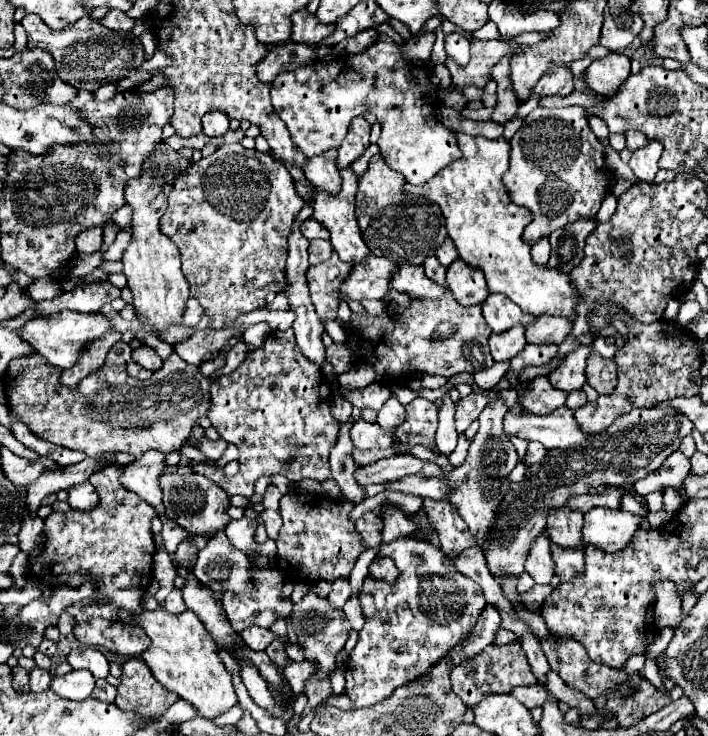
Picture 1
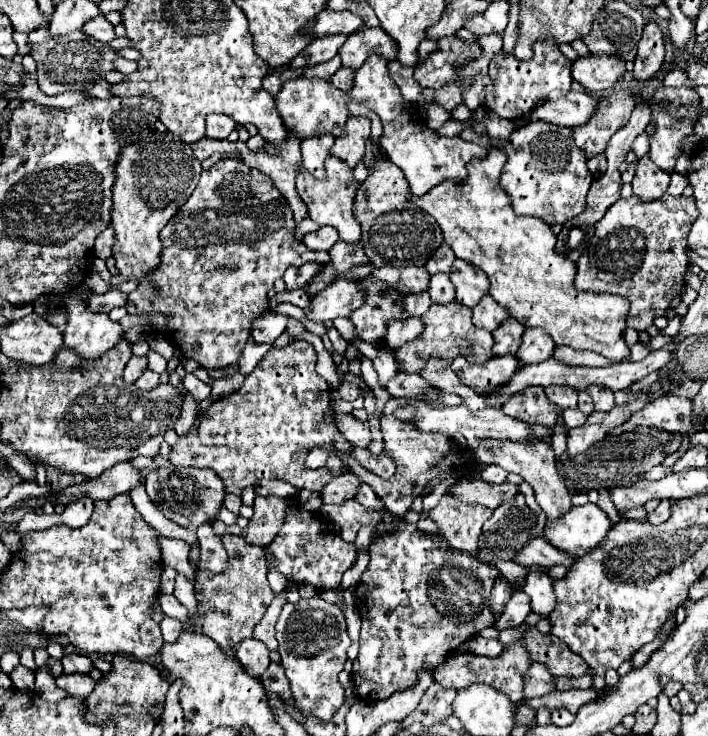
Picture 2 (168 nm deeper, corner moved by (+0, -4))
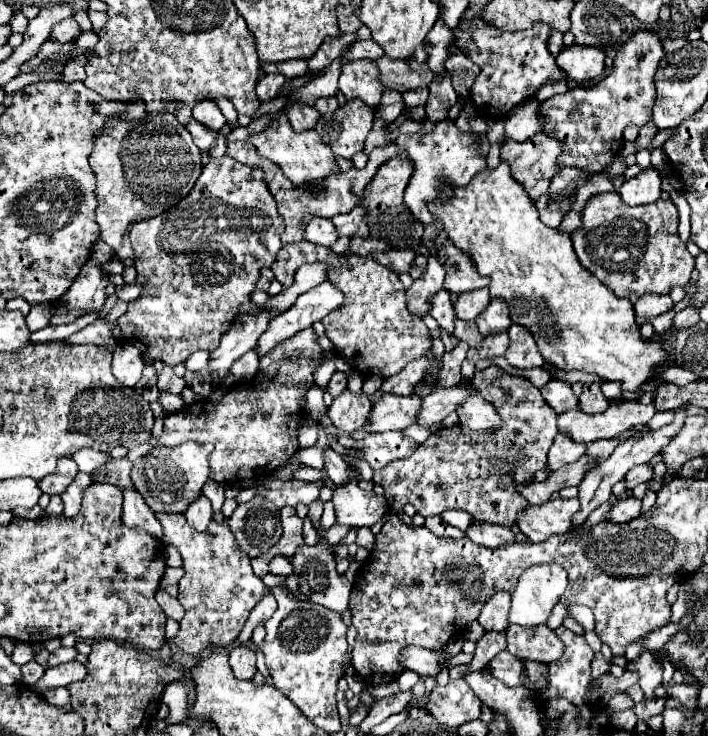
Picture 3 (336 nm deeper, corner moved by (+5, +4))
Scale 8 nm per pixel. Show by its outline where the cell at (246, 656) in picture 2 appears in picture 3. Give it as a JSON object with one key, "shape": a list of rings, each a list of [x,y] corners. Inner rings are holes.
{"shape":[[[237,646],[233,648],[231,652],[231,668],[233,668],[233,674],[241,680],[251,680],[253,674],[257,672],[257,666],[255,666],[255,650],[249,648],[249,646]]]}

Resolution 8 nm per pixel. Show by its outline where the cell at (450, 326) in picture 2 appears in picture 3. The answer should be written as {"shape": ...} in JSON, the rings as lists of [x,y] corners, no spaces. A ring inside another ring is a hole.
{"shape":[[[455,320],[455,336],[467,342],[469,346],[479,346],[479,342],[483,340],[475,322],[463,322],[463,320]]]}

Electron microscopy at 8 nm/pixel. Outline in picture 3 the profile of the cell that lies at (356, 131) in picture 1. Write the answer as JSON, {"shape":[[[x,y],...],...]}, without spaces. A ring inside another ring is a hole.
{"shape":[[[349,100],[345,106],[339,106],[333,114],[323,114],[315,130],[337,156],[353,158],[355,152],[363,150],[363,142],[371,126],[373,108],[369,108],[363,100]]]}

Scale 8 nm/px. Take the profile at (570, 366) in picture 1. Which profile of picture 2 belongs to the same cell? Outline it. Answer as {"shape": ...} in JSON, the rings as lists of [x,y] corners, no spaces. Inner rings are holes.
{"shape":[[[548,386],[548,390],[544,392],[552,404],[560,408],[576,408],[576,400],[578,400],[576,390],[568,390],[568,386]]]}

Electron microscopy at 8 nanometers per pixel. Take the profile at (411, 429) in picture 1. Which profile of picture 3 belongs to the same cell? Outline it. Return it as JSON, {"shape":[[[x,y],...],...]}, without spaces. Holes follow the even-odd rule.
{"shape":[[[496,365],[477,370],[473,377],[473,384],[477,386],[480,395],[497,408],[499,416],[503,418],[501,430],[475,434],[465,426],[457,426],[457,424],[451,428],[439,428],[423,444],[419,444],[409,458],[389,462],[383,470],[377,470],[373,482],[383,486],[387,506],[391,510],[401,512],[405,504],[413,504],[421,516],[437,516],[445,510],[465,510],[475,520],[483,520],[483,522],[491,522],[507,528],[515,524],[515,518],[519,512],[527,510],[529,502],[515,492],[513,484],[531,482],[533,474],[537,470],[543,470],[547,462],[547,452],[553,444],[553,438],[559,432],[557,414],[555,410],[551,410],[551,406],[547,406],[547,402],[543,402],[539,388],[535,388],[527,378],[512,376]]]}

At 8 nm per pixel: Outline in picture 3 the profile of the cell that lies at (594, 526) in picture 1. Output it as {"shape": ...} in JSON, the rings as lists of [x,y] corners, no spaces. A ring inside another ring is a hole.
{"shape":[[[555,498],[549,500],[541,506],[529,506],[523,514],[517,516],[517,526],[521,528],[521,532],[531,540],[531,542],[543,542],[553,534],[567,534],[573,528],[573,514],[579,512],[579,500],[577,498]]]}

